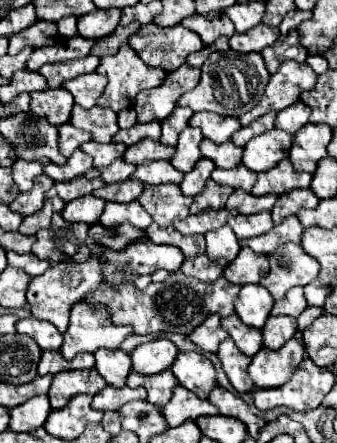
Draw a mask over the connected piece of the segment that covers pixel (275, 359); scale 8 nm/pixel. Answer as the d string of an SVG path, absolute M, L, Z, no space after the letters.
M289 339L281 349L271 351L263 347L249 365L249 375L253 379L253 391L281 387L293 375L293 369L305 357L305 349L297 339Z

